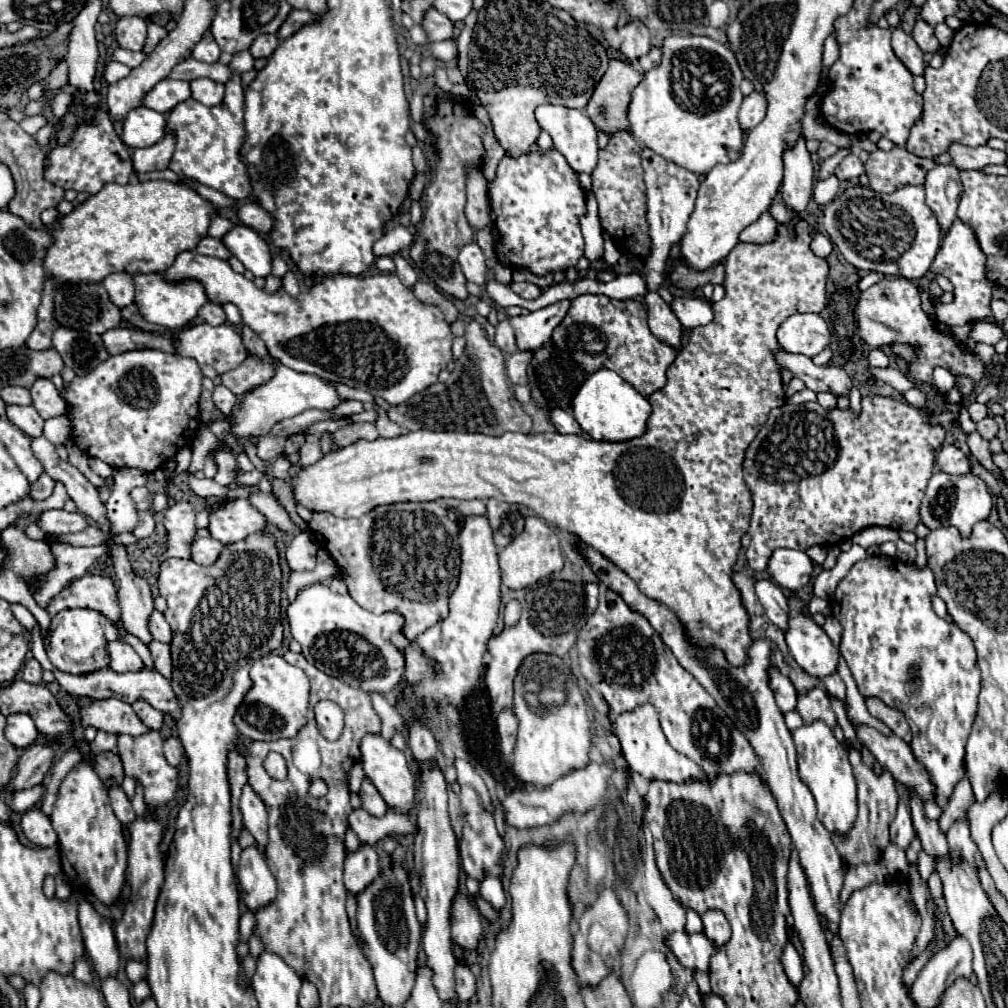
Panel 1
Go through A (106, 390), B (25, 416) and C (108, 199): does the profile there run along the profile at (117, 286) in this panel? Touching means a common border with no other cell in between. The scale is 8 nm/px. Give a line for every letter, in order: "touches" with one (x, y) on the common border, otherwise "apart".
A: apart
B: apart
C: touches (116, 272)

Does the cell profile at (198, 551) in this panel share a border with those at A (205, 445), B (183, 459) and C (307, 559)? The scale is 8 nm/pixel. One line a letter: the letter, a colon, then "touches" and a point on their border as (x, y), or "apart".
A: apart
B: apart
C: apart

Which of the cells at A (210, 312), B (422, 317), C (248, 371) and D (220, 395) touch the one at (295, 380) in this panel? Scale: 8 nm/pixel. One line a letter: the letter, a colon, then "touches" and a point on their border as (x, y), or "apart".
A: apart
B: touches (296, 370)
C: touches (262, 383)
D: touches (235, 407)

